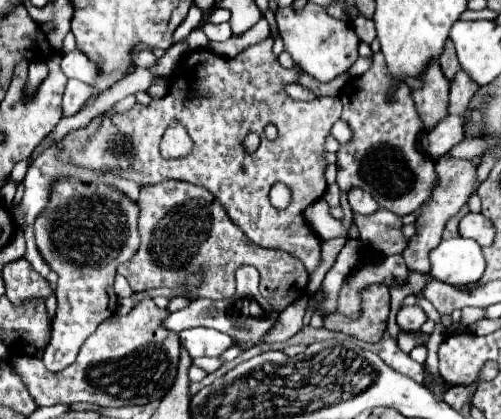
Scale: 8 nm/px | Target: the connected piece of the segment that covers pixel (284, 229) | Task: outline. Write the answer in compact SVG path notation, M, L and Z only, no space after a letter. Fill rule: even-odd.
M272 38L250 46L236 58L218 56L208 48L192 50L186 56L186 68L180 66L176 74L178 78L164 98L146 106L136 102L124 114L110 110L92 118L88 126L68 132L56 144L62 158L88 170L112 172L140 186L162 180L186 180L190 184L204 186L222 202L230 220L244 230L250 242L260 244L262 248L280 248L296 256L306 266L306 272L312 274L322 260L320 238L306 224L304 210L322 198L326 190L326 162L322 158L324 138L332 124L340 120L340 100L292 100L284 88L290 82L298 82L302 68L284 68L272 52ZM188 72L192 72L192 80L184 88L182 82ZM174 120L188 130L194 140L194 148L188 158L164 160L158 146L162 132ZM270 122L278 126L276 140L268 140L264 136L264 126ZM252 130L262 136L262 144L250 154L244 148L244 138ZM274 182L284 182L292 190L292 202L286 210L278 210L270 204L268 192Z

